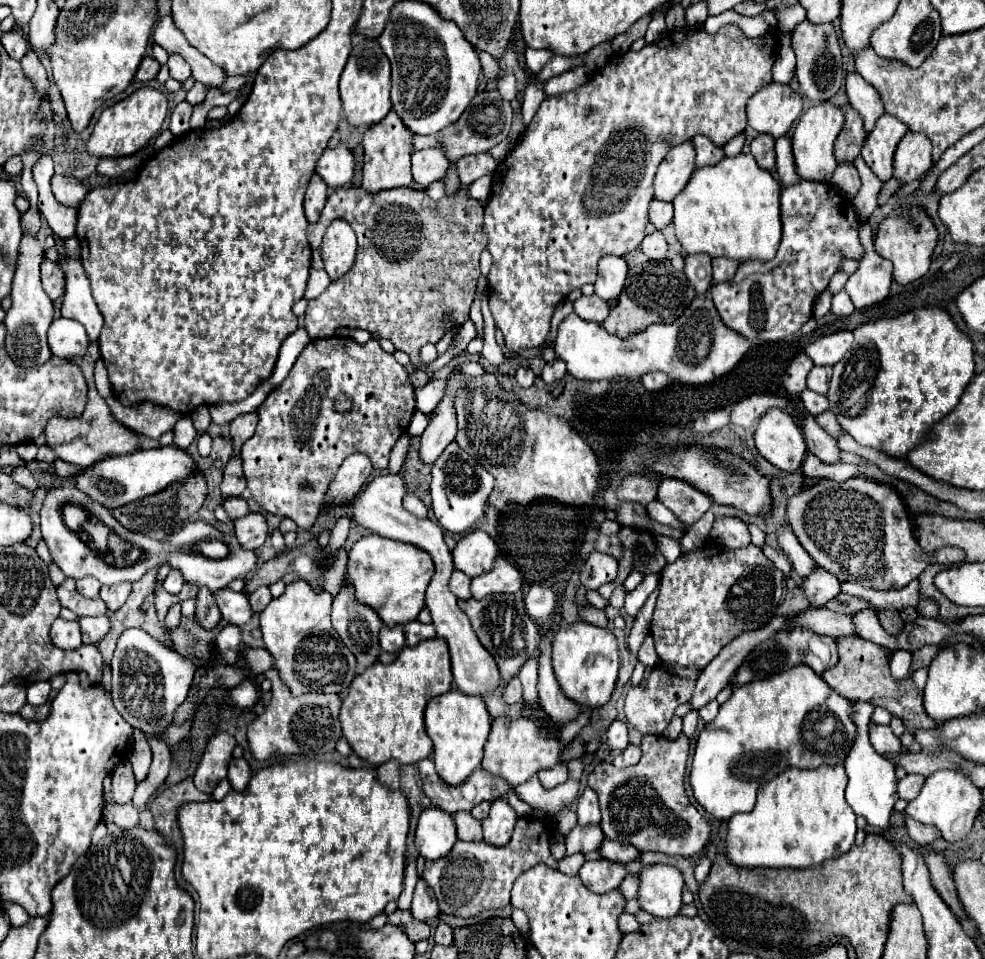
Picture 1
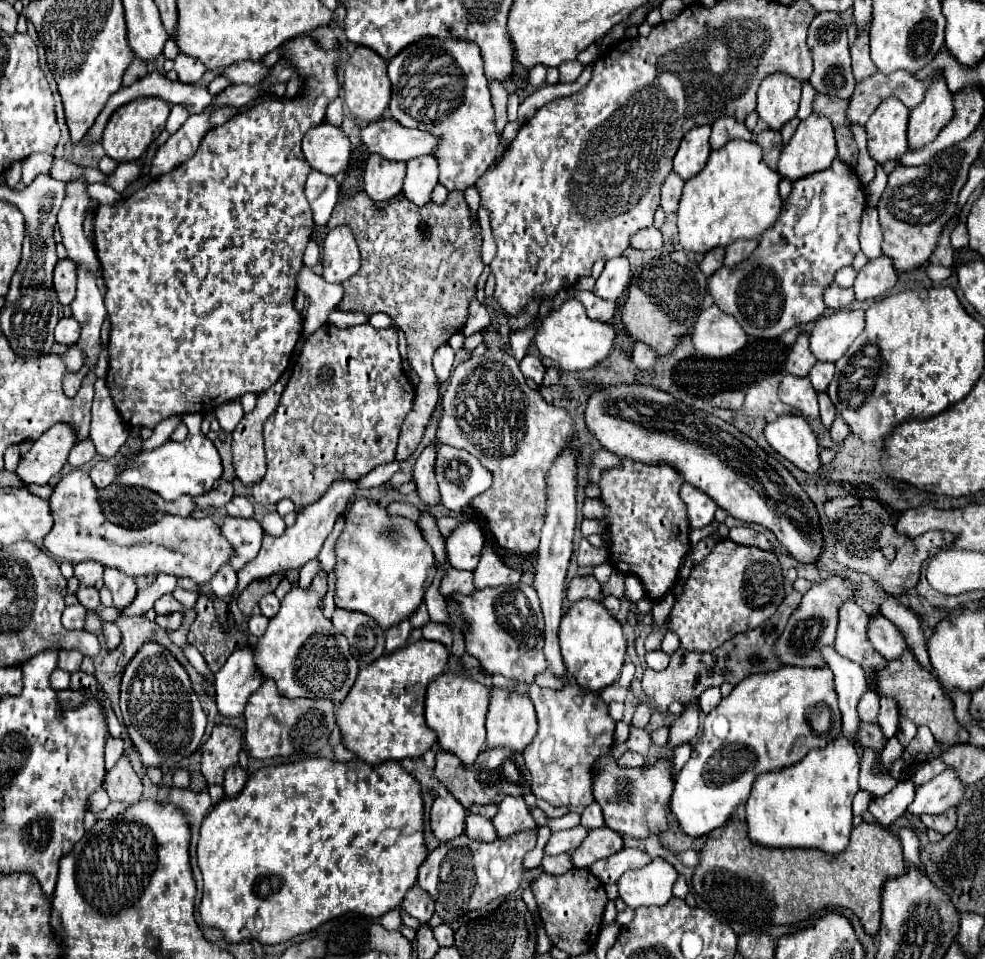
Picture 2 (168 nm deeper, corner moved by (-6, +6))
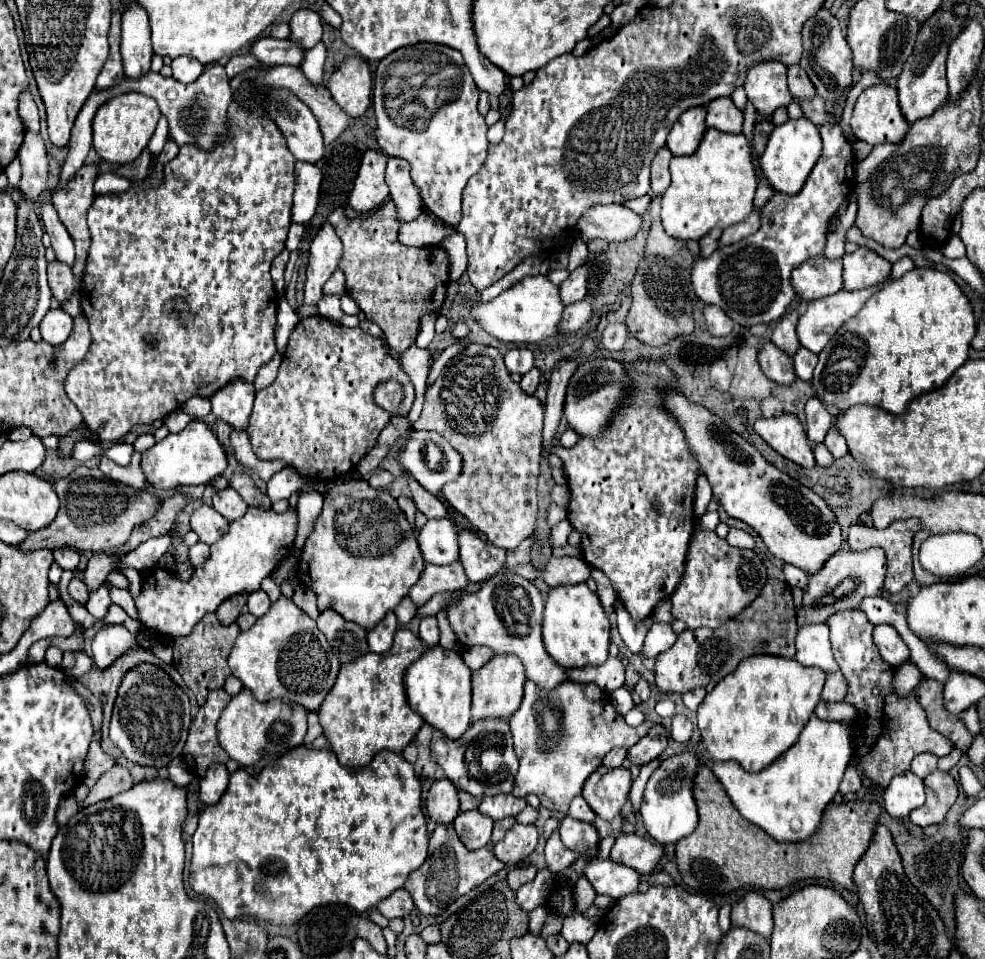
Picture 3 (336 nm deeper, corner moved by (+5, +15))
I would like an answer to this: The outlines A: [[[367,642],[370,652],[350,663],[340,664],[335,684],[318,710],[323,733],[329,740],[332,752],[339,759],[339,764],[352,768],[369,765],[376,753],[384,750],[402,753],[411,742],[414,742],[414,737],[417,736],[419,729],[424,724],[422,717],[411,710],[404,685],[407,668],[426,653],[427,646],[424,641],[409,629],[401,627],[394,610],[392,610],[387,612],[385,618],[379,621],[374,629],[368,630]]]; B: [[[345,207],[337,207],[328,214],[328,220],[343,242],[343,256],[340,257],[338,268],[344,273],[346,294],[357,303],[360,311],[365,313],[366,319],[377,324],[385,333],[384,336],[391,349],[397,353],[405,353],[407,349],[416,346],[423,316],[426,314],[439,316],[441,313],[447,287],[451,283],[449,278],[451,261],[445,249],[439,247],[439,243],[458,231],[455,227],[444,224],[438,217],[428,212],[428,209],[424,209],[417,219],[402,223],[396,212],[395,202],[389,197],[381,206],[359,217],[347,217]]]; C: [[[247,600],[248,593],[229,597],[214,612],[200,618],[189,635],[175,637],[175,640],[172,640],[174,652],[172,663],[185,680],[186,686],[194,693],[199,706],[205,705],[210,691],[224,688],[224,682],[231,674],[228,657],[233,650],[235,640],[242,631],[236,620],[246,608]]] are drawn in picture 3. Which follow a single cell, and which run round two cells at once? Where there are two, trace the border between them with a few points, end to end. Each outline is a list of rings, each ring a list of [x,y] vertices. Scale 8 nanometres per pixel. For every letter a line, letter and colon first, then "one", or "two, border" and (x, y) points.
A: two, border (400, 626), (395, 631), (392, 644), (386, 651), (370, 652)
B: two, border (402, 223), (397, 233), (397, 238), (401, 242), (413, 246), (438, 245)
C: two, border (214, 612), (225, 625), (235, 622)

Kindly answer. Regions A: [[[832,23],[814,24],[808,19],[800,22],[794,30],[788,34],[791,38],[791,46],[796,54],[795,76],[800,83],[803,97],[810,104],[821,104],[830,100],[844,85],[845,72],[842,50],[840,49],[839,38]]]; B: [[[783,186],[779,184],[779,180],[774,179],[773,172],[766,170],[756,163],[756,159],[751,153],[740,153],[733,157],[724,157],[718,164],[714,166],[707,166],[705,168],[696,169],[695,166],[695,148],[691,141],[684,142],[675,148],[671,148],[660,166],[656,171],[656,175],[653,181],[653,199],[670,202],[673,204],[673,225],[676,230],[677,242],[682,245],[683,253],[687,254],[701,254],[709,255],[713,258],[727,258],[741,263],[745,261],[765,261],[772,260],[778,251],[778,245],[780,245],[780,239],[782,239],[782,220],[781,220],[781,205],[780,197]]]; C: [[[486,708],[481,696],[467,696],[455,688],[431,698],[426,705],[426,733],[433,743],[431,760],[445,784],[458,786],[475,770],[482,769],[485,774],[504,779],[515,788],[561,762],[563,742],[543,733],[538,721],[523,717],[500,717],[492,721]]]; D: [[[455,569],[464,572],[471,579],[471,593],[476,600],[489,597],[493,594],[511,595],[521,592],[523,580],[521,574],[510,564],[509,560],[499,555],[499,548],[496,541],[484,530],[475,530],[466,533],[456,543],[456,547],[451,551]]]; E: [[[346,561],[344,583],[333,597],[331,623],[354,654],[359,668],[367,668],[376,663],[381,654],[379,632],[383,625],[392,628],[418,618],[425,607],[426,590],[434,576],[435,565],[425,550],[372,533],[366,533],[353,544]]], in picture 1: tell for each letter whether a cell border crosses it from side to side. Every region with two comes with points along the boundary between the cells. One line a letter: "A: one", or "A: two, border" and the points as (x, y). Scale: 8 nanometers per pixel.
A: one
B: two, border (695, 168), (687, 182), (670, 202)
C: two, border (492, 721), (483, 748), (481, 768)
D: two, border (499, 555), (490, 571), (470, 578)
E: two, border (344, 582), (352, 585), (354, 595), (369, 605), (379, 615), (383, 624)

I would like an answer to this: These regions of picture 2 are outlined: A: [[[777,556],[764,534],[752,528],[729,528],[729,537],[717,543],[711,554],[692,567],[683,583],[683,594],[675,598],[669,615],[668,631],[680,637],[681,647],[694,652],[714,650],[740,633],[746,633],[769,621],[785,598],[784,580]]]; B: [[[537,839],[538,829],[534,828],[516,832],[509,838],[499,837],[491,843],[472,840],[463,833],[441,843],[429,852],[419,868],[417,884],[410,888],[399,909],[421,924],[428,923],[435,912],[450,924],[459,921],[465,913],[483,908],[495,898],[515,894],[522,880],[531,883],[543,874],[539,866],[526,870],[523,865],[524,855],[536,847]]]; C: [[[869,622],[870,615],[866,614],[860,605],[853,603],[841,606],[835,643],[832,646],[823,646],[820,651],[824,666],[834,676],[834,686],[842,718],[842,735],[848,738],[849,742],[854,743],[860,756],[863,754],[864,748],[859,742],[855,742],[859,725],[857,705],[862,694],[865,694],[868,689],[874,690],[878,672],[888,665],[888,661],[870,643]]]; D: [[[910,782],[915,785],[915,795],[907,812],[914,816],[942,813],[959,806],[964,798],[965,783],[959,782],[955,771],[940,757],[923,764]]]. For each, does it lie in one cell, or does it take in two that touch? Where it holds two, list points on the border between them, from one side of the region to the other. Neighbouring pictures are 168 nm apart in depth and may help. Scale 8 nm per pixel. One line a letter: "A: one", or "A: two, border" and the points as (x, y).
A: two, border (728, 537), (741, 545), (771, 550)
B: two, border (417, 882), (430, 896), (435, 911)
C: two, border (833, 645), (840, 655), (855, 661), (861, 667), (865, 674), (865, 682), (868, 688)
D: two, border (948, 769), (931, 778), (915, 786)

